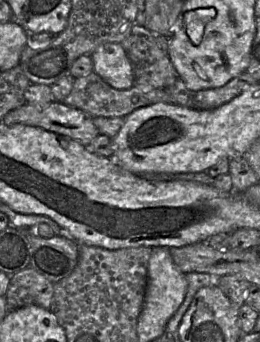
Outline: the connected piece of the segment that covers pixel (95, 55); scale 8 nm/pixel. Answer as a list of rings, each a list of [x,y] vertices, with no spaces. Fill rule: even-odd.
[[[102,43],[90,56],[93,72],[111,87],[125,90],[135,84],[132,63],[120,43]]]

